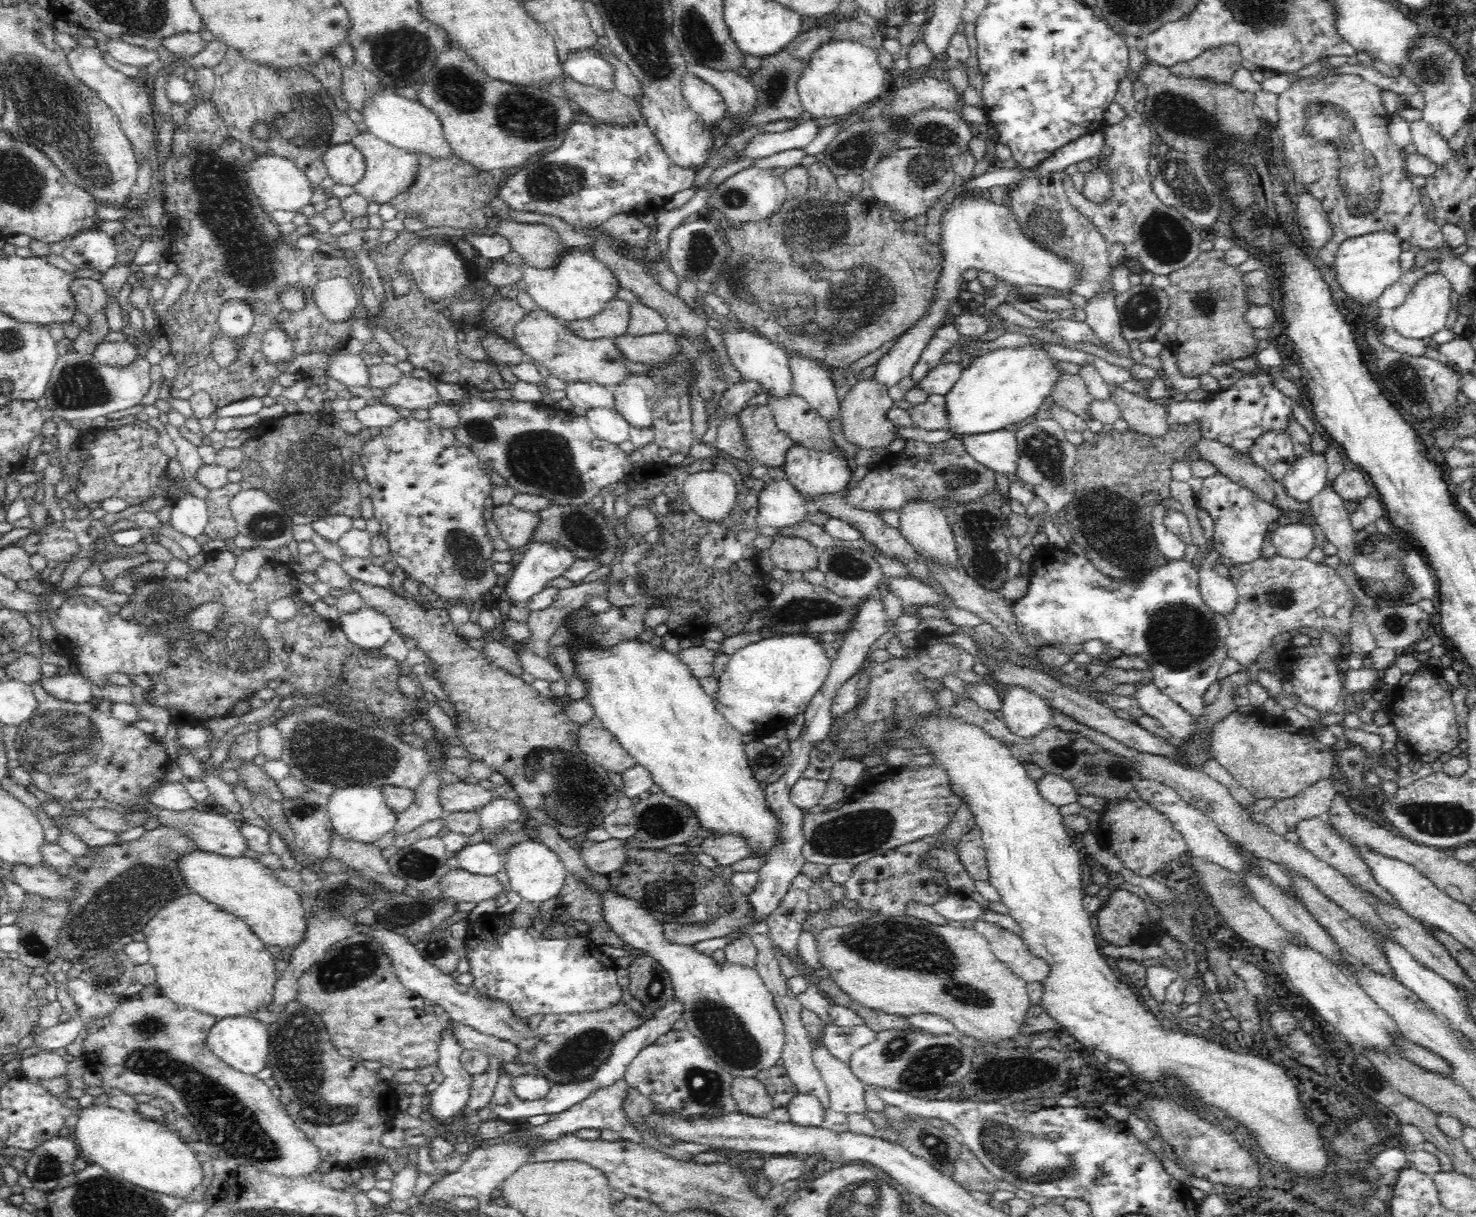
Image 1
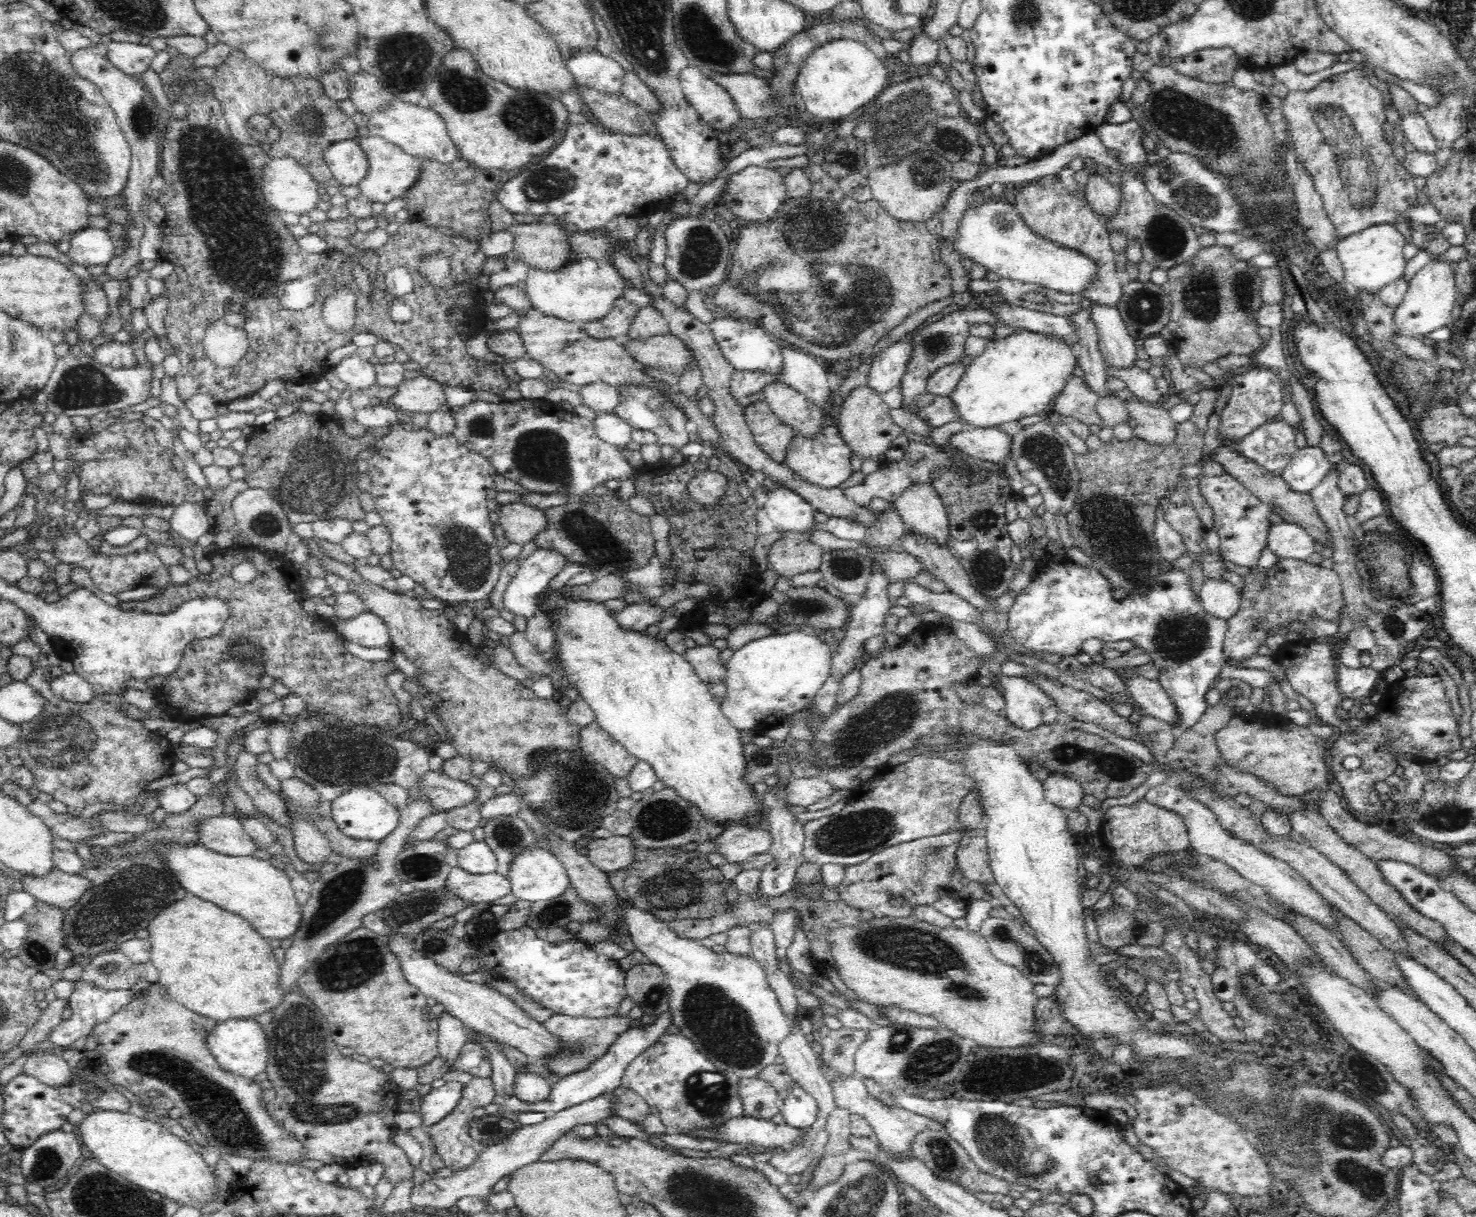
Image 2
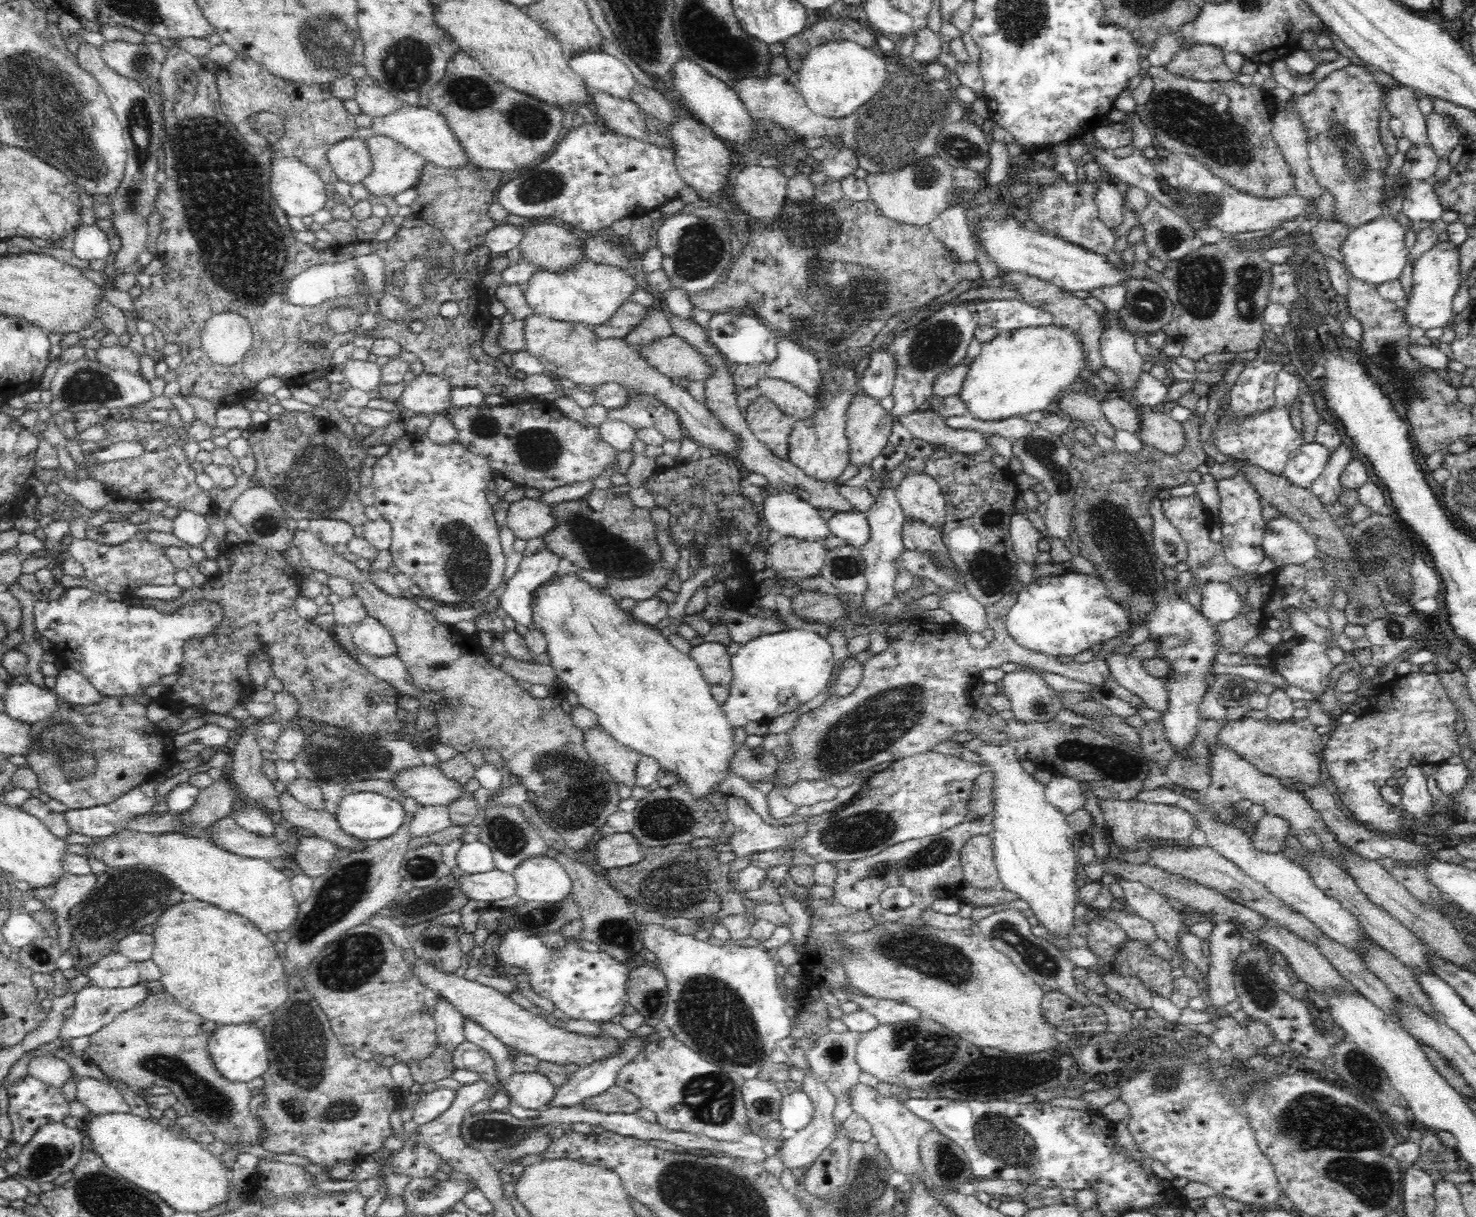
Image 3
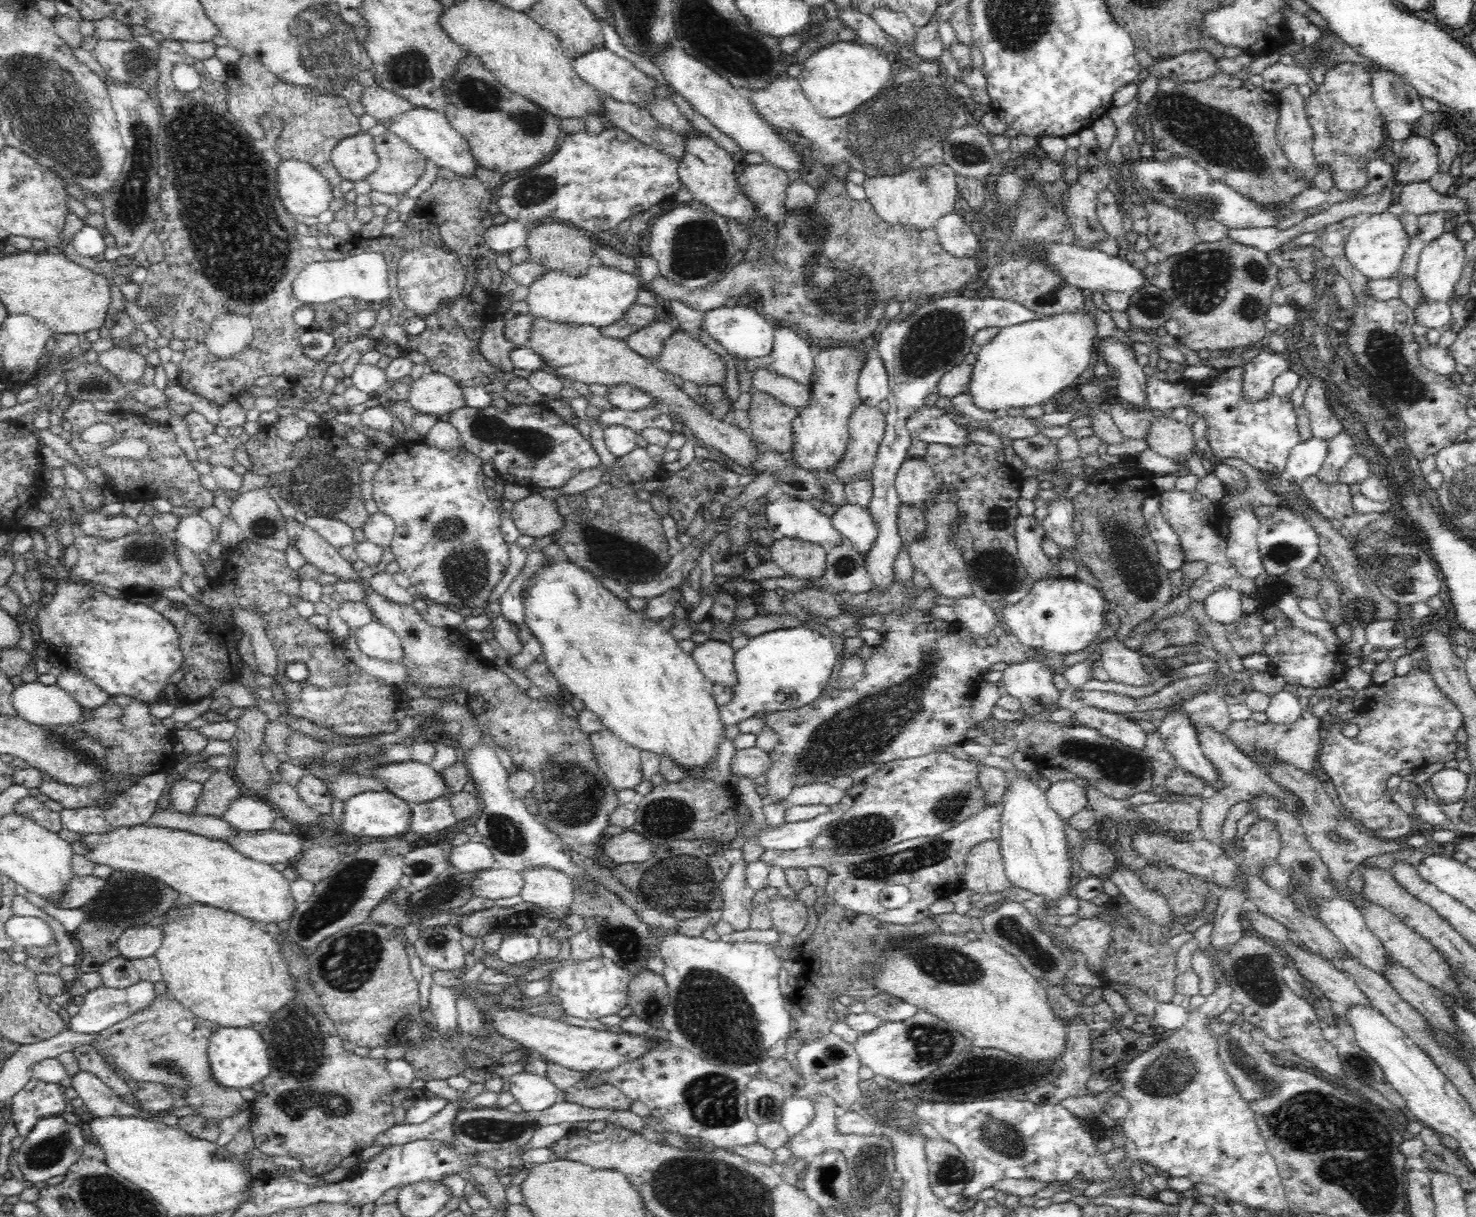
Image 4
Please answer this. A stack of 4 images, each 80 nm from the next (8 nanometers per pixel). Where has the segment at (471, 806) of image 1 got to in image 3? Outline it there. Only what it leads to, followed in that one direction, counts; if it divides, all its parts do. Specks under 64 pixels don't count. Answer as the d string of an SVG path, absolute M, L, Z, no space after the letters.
M418 765L405 772L398 773L392 783L397 786L403 802L406 798L414 798L424 806L449 806L458 797L465 796L464 785L446 778L446 775L435 765Z

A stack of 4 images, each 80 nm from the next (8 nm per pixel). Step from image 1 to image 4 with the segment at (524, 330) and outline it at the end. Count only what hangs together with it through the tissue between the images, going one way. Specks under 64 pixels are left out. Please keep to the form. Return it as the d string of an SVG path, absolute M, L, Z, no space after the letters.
M535 317L531 320L530 334L527 335L528 348L542 357L545 369L554 375L571 382L580 382L586 385L617 385L634 386L654 398L656 404L682 417L685 432L690 439L704 448L712 447L728 456L734 464L750 468L757 460L759 444L751 434L736 427L731 422L721 422L715 412L699 406L690 397L676 386L668 373L660 370L654 360L636 354L626 339L615 339L602 336L599 328L592 325L572 325L568 323L552 322L544 317Z

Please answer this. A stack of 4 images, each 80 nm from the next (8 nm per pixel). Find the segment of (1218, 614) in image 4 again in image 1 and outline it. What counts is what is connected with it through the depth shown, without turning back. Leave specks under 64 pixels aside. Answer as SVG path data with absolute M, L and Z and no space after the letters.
M1214 546L1202 560L1201 569L1198 571L1199 587L1206 606L1218 614L1227 615L1238 604L1238 593L1230 578L1222 577L1213 569L1219 560L1221 556Z

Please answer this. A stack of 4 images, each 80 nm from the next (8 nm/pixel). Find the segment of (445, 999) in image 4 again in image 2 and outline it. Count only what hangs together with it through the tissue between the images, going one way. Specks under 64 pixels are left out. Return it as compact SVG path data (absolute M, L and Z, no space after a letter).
M446 1011L442 1012L438 1021L439 1055L449 1070L456 1070L456 1058L466 1043L468 1031L462 1021L450 1016Z

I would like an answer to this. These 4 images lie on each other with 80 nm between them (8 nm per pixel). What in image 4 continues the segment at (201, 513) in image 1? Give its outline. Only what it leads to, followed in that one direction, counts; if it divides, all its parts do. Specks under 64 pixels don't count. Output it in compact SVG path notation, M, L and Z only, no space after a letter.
M200 515L180 518L174 532L177 541L195 553L208 553L210 544L217 538L216 533L212 531L212 526Z

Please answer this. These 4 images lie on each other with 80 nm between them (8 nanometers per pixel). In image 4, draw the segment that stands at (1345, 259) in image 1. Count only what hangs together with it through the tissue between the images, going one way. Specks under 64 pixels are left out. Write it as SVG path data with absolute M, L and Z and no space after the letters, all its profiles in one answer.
M1386 211L1364 215L1349 234L1344 250L1347 259L1358 272L1372 281L1380 281L1395 278L1409 242L1410 236L1401 219Z

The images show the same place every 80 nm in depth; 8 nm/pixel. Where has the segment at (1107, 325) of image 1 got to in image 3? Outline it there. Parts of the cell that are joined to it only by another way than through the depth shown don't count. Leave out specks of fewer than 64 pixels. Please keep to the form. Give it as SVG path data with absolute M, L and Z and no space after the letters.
M1106 310L1102 313L1109 318L1109 325L1101 332L1099 338L1103 364L1120 379L1119 389L1115 393L1129 399L1136 379L1143 374L1144 361L1134 347L1136 335L1118 325L1118 312Z

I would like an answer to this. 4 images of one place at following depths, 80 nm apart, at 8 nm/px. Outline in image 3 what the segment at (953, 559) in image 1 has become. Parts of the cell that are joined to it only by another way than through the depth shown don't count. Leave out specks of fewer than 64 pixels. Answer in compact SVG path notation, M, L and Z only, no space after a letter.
M926 471L908 473L897 486L896 499L911 521L941 532L946 524L945 498L940 485Z

